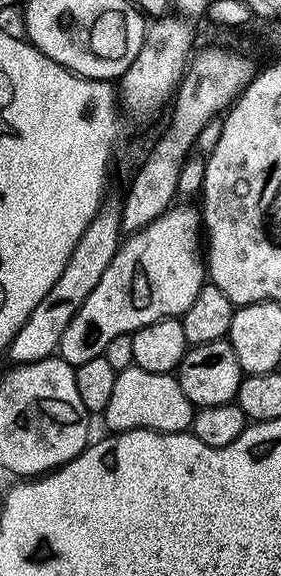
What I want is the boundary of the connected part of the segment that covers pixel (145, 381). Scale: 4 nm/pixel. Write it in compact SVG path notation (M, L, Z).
M133 365L118 371L104 419L110 432L155 430L158 434L181 434L193 427L195 409L174 374L144 372L144 368Z

